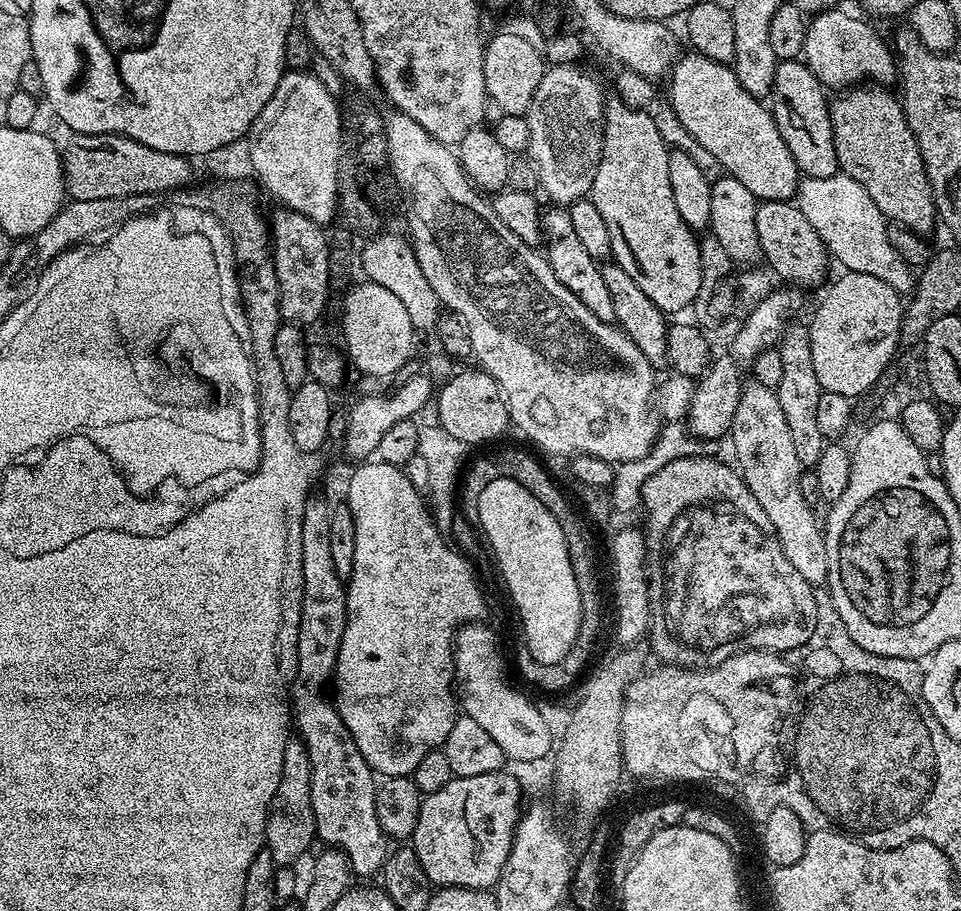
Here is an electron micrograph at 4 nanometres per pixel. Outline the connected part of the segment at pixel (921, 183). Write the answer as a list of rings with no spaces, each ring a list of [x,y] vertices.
[[[853,86],[841,91],[840,96],[830,104],[830,126],[834,130],[834,150],[836,163],[843,175],[854,178],[874,198],[874,206],[882,210],[885,220],[893,225],[909,228],[911,232],[925,234],[938,224],[936,199],[932,197],[932,187],[926,174],[924,159],[916,141],[916,135],[910,130],[904,117],[904,106],[888,93],[884,86]]]

